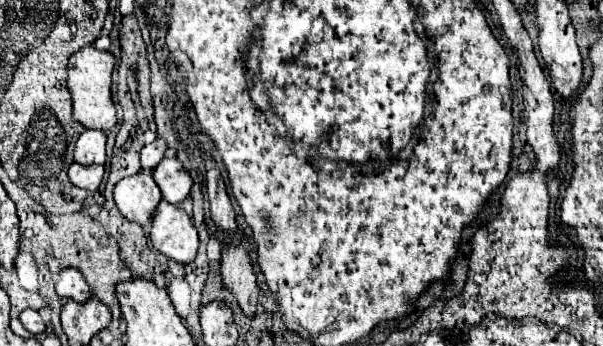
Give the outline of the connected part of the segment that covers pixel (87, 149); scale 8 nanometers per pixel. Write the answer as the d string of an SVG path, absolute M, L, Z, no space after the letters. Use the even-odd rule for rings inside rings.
M84 130L74 148L74 162L104 164L104 160L106 160L106 134L102 130Z

